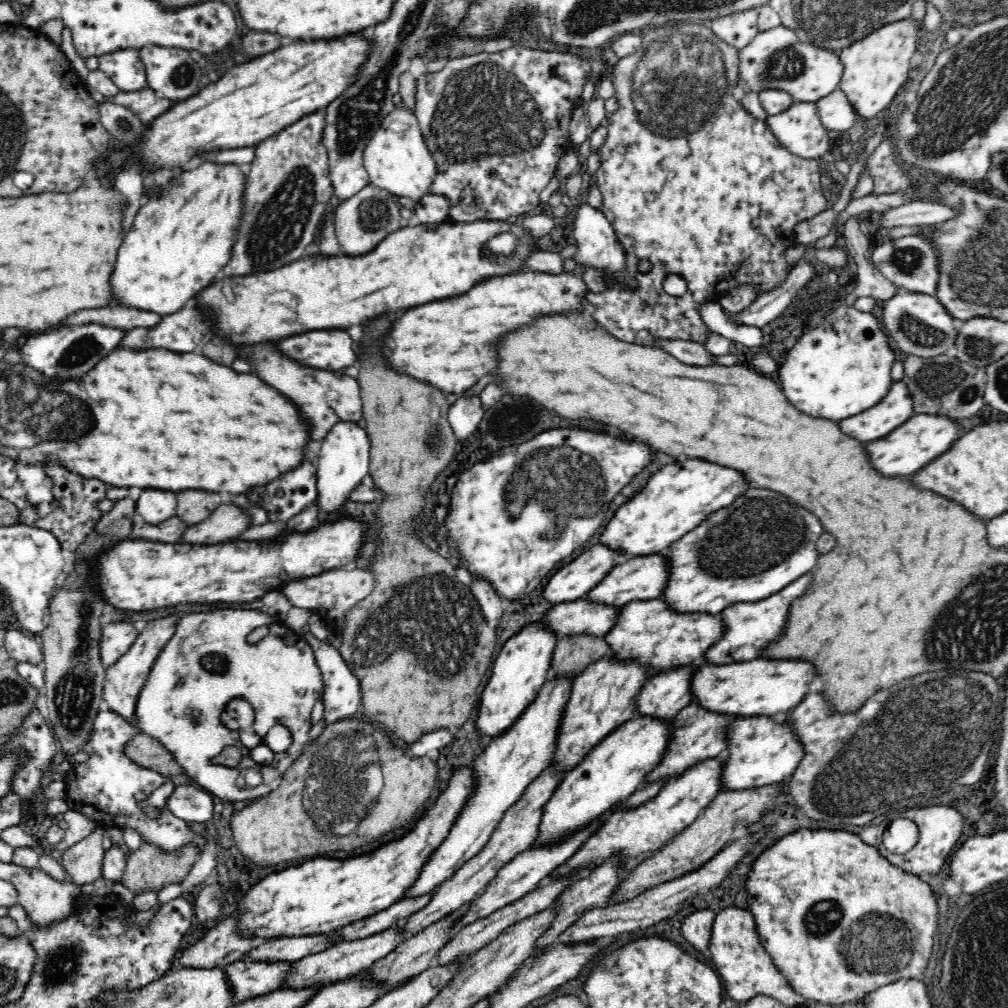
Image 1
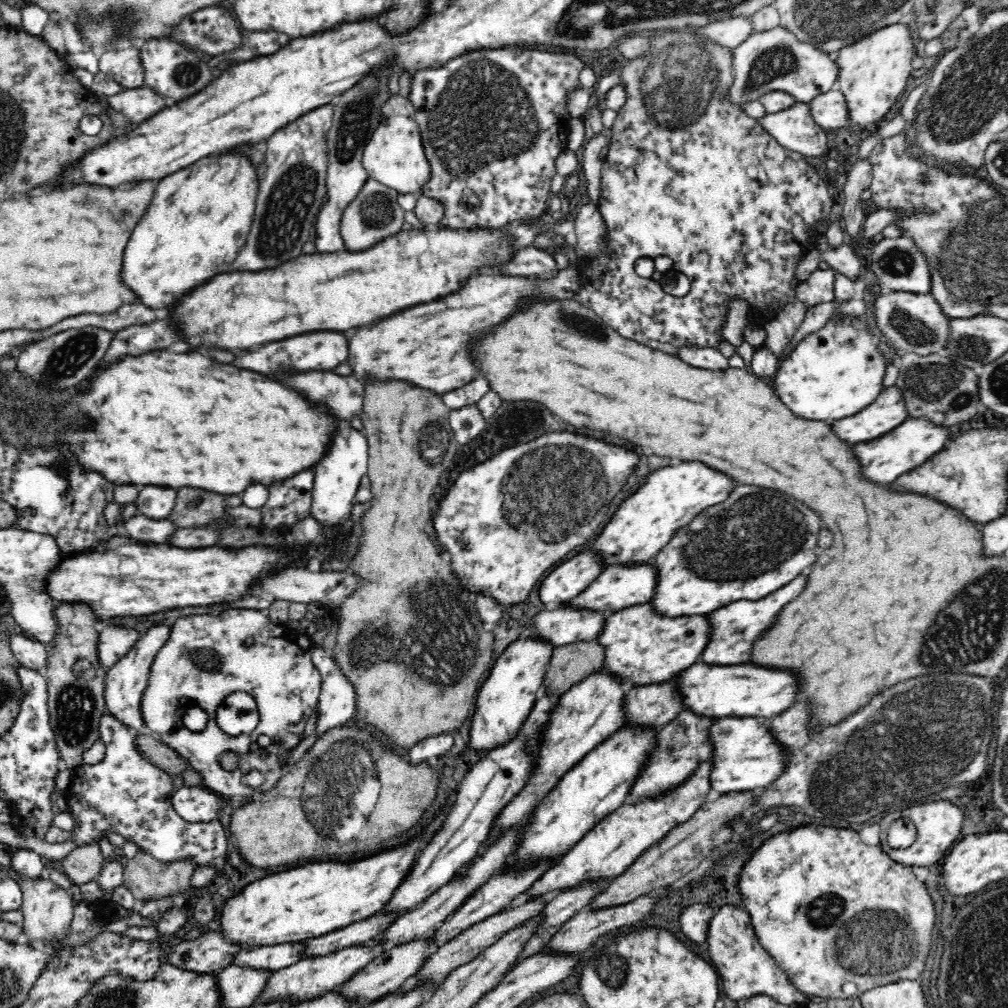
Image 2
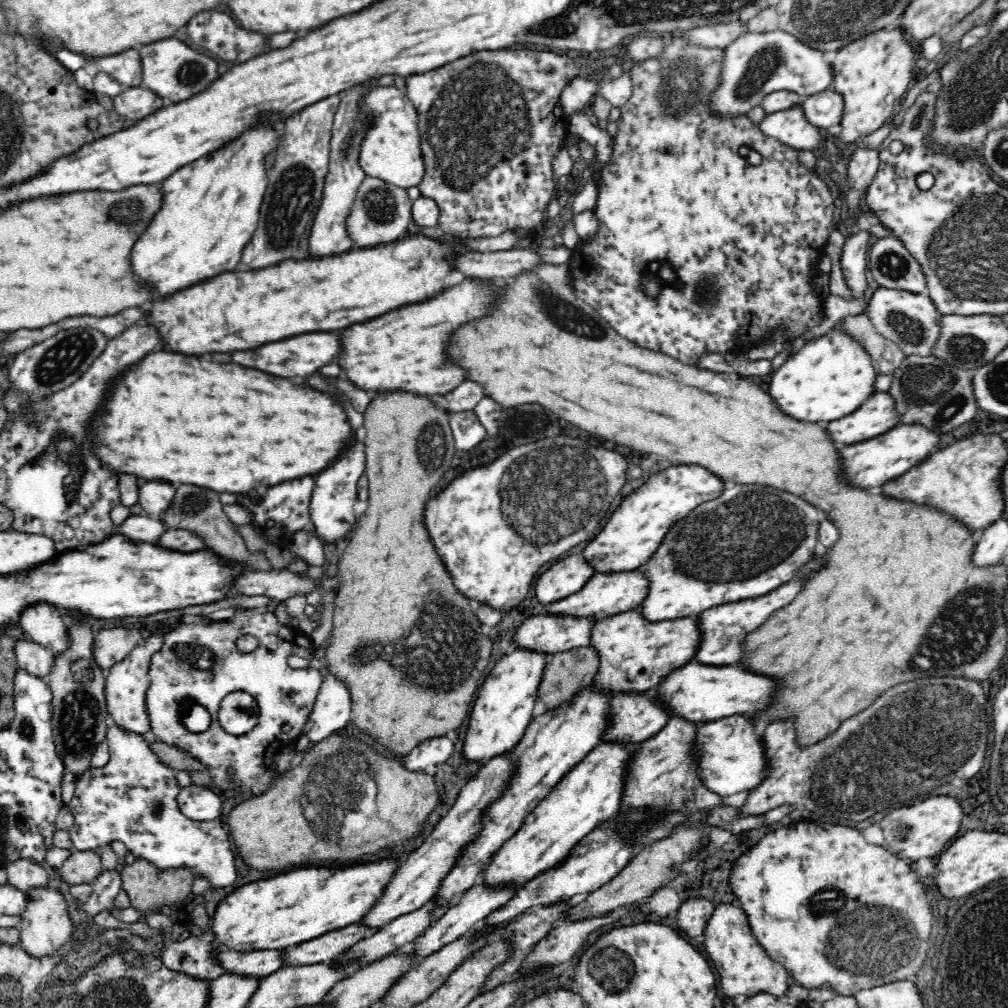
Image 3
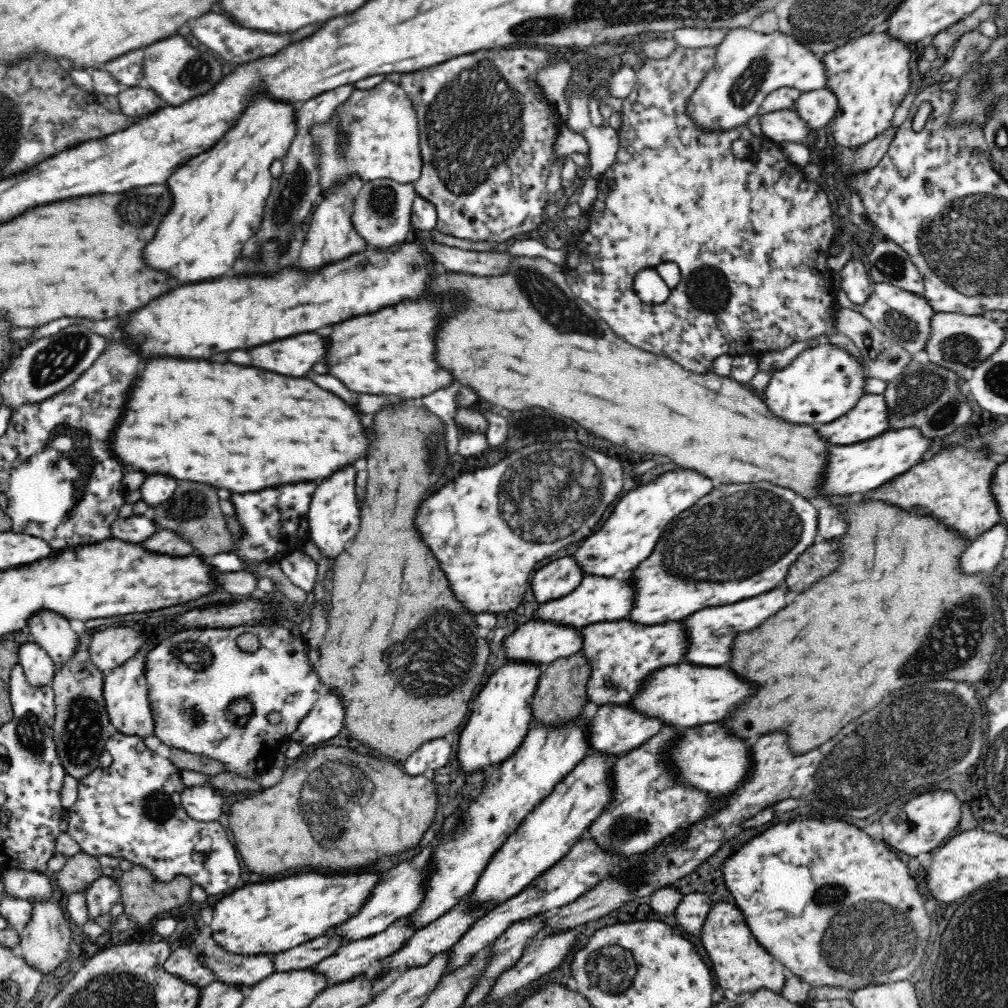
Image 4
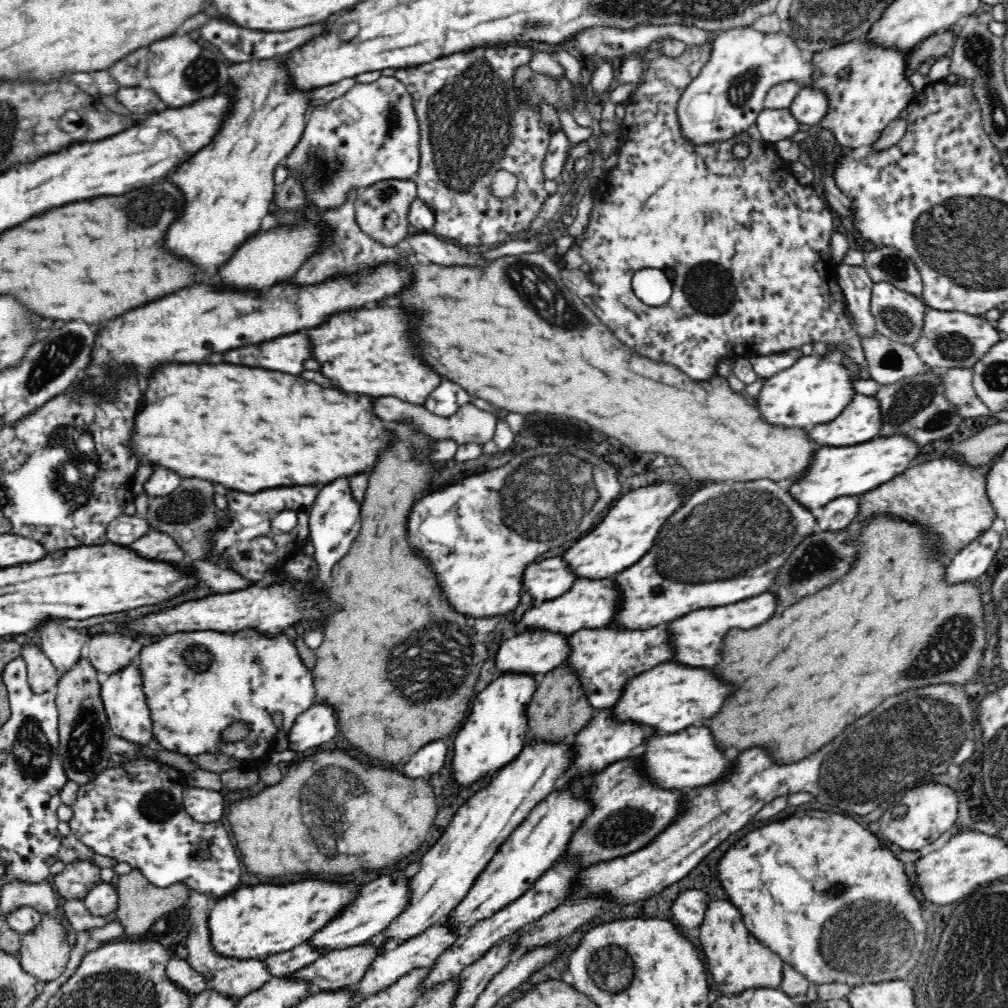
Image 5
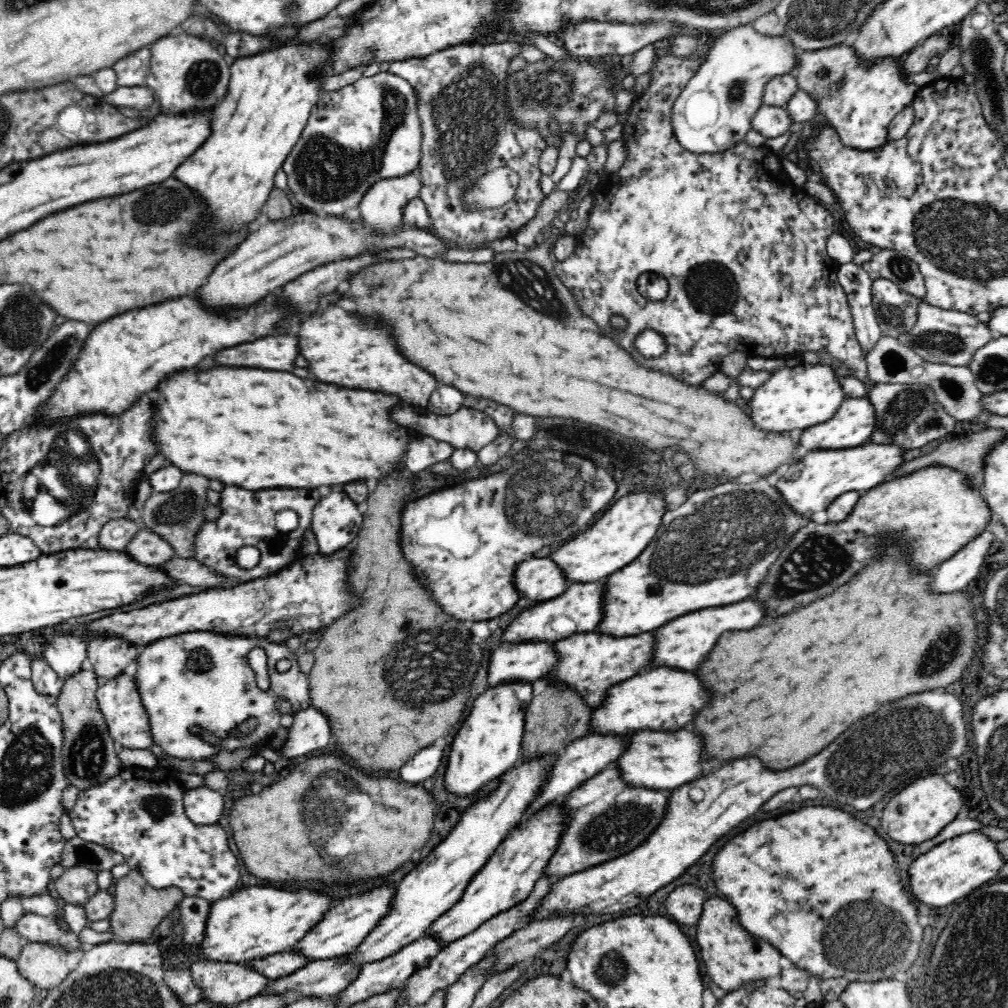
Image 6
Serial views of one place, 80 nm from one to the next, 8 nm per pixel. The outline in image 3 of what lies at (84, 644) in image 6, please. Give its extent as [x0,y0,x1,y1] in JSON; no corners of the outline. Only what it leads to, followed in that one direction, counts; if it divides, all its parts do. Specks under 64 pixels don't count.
[18,604,70,656]

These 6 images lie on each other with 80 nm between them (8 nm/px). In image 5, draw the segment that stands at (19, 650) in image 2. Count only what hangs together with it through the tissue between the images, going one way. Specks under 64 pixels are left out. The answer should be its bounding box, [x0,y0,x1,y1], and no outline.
[21,644,59,693]

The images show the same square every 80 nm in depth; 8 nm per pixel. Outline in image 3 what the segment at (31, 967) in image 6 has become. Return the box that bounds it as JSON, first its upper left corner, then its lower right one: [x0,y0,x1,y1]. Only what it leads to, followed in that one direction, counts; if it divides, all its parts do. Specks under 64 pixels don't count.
[19,886,73,958]

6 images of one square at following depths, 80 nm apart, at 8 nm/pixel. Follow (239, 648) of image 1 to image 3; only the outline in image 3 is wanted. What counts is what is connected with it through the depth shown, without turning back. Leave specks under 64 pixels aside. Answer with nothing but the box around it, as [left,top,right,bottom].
[145,610,323,796]

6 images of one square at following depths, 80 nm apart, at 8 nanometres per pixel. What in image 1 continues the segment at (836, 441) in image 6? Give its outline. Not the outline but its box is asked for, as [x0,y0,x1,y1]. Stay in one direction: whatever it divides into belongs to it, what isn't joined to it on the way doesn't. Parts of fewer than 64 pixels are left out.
[840,380,914,442]

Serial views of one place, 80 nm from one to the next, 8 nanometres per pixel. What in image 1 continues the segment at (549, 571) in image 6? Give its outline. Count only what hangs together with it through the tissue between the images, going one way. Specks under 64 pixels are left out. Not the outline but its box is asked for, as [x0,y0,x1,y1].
[544,542,625,605]

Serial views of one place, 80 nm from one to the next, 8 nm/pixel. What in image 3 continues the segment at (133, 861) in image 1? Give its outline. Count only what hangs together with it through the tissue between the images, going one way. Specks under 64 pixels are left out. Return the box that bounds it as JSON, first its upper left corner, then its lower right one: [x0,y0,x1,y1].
[121,858,195,915]

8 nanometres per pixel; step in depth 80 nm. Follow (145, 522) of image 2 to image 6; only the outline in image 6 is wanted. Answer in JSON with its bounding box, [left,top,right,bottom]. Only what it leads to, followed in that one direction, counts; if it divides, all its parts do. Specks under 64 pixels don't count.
[99,516,144,550]

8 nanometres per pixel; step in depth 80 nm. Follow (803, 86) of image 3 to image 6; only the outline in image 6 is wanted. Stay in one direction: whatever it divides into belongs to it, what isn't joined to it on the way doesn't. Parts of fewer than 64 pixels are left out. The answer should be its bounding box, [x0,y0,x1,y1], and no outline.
[671,24,799,154]

